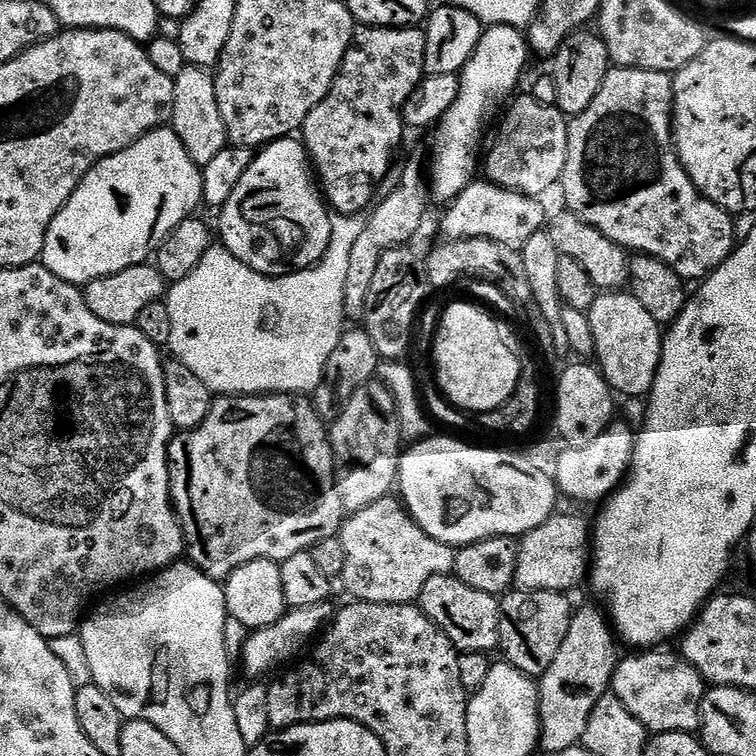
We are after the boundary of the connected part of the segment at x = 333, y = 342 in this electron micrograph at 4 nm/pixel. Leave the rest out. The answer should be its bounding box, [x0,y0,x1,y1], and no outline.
[166,215,368,396]

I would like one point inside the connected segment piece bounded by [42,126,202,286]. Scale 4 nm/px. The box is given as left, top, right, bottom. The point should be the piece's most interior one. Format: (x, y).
(128, 203)

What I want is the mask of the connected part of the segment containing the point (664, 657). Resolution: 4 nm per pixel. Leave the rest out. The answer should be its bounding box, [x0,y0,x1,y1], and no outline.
[611,650,706,733]

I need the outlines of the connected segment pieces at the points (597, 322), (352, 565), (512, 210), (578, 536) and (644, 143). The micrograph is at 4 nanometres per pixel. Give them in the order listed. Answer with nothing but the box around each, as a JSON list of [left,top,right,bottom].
[[587,290,661,397],[338,494,456,604],[440,178,546,249],[514,514,590,593],[558,67,738,282]]

